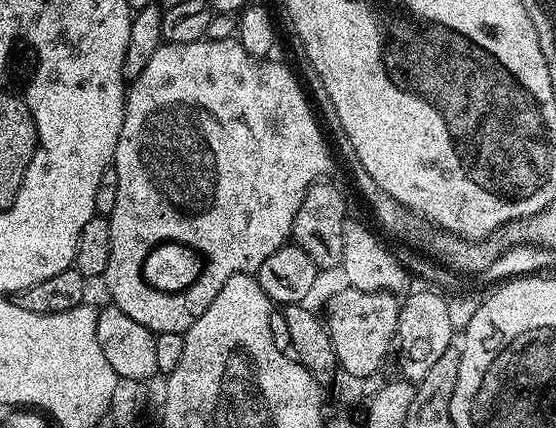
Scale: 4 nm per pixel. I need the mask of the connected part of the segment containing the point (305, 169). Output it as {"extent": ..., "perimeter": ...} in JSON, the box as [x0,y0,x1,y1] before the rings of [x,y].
{"extent":[105,38,331,333],"perimeter":[[[204,38],[188,44],[163,42],[153,54],[153,58],[146,63],[145,70],[130,81],[127,102],[123,106],[125,118],[121,126],[121,138],[117,138],[113,161],[117,170],[117,206],[113,206],[109,217],[111,249],[105,281],[107,280],[107,292],[111,295],[110,303],[129,314],[133,322],[141,322],[141,326],[153,333],[187,332],[189,326],[193,326],[193,322],[197,322],[197,318],[201,318],[201,314],[209,310],[209,302],[217,298],[217,290],[221,290],[221,286],[225,286],[225,282],[233,278],[233,274],[258,273],[261,262],[265,262],[265,258],[269,258],[273,250],[288,243],[293,218],[297,218],[297,210],[301,210],[301,202],[309,186],[326,177],[323,175],[331,164],[331,156],[327,153],[327,144],[323,141],[325,132],[309,103],[308,93],[295,72],[293,74],[285,65],[274,64],[273,61],[271,58],[249,54],[235,38]]]}

